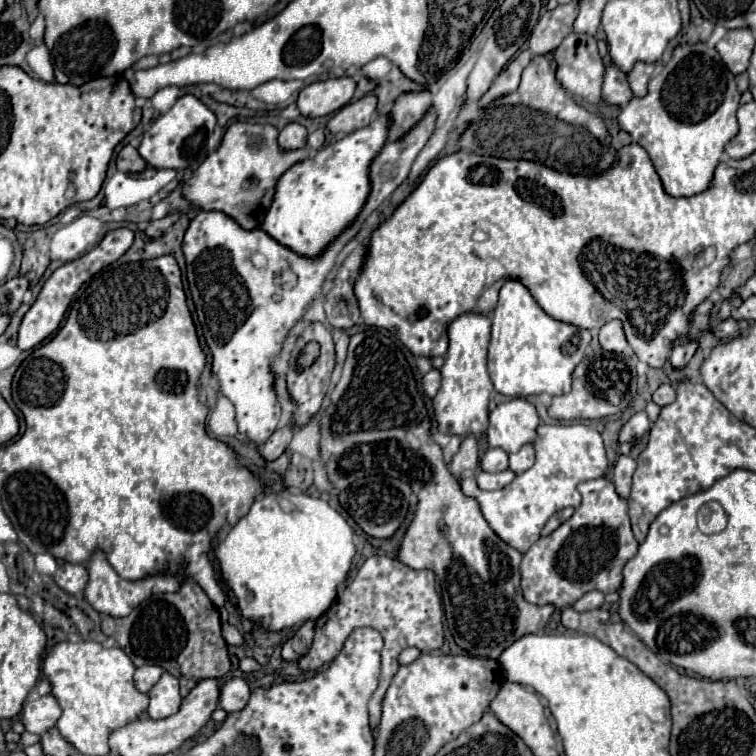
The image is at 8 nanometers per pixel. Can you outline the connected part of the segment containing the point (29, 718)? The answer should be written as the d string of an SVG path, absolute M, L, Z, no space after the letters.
M47 694L47 696L39 696L37 700L27 700L23 704L21 722L27 732L41 736L49 728L55 726L59 716L61 716L61 708L59 708L57 700L51 694Z

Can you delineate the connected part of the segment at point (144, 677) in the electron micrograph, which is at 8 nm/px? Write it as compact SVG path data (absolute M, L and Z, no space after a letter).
M141 666L141 668L137 668L137 672L135 672L135 688L139 690L139 692L143 692L143 694L147 694L149 692L149 688L161 678L161 674L163 674L163 670L159 668L159 666Z

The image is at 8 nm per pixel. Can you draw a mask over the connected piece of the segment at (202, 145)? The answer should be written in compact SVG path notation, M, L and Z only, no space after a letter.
M193 94L181 96L175 106L161 114L151 128L143 134L139 152L145 158L145 162L153 168L173 168L173 170L183 170L187 166L199 164L207 156L207 138L213 132L217 124L215 114Z

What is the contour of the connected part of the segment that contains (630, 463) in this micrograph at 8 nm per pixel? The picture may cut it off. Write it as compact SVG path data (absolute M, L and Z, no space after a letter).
M619 456L619 460L615 462L615 468L613 468L613 482L615 482L617 492L623 498L627 498L631 492L633 472L635 472L635 460L631 456Z

